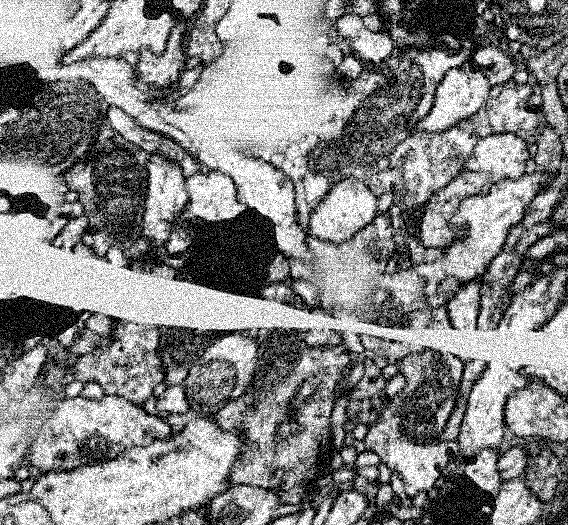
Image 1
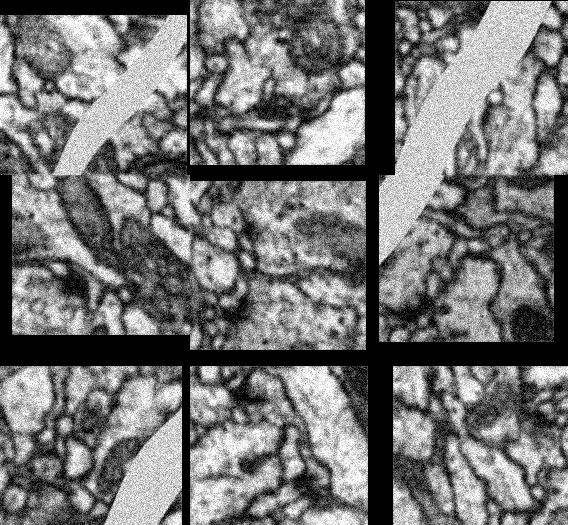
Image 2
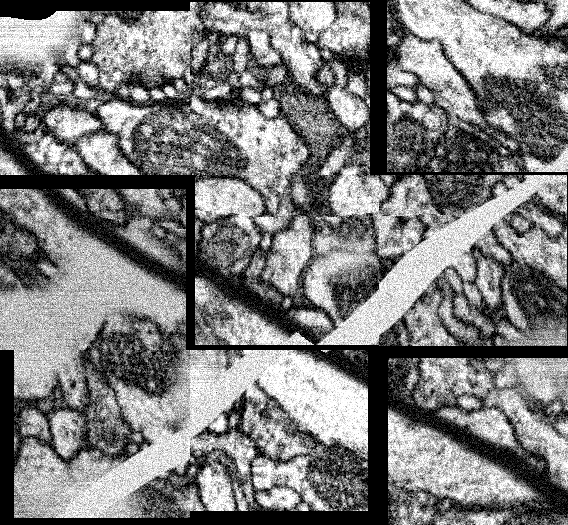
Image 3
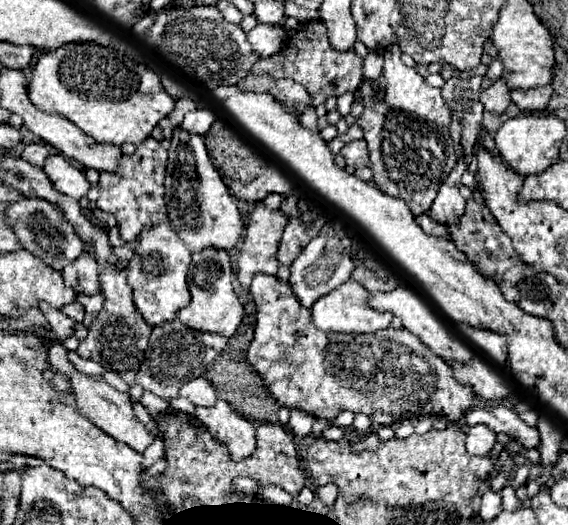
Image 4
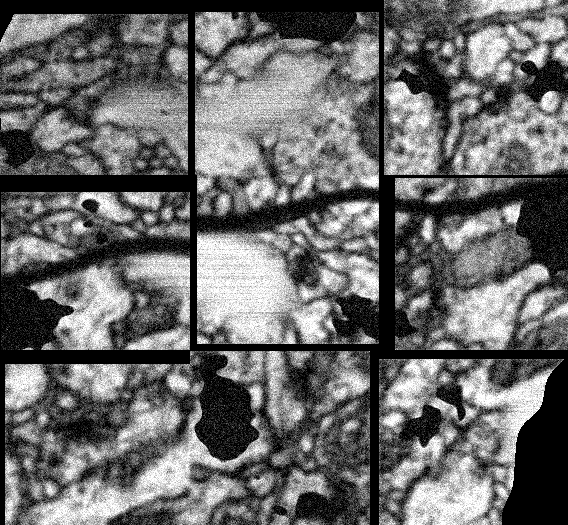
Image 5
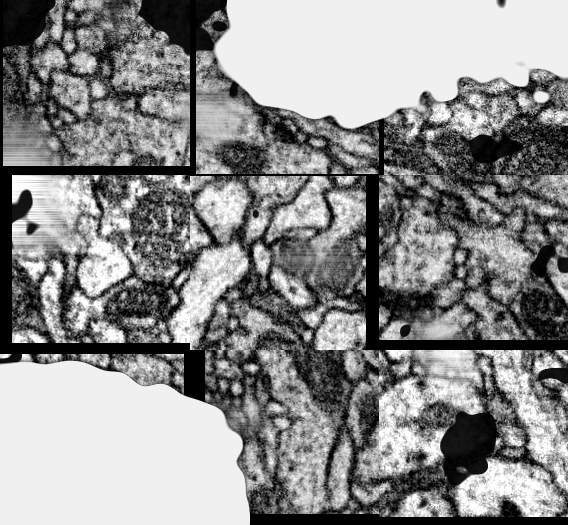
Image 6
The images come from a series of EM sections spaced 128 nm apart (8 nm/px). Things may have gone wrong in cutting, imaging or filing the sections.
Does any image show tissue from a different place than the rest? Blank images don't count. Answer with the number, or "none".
none

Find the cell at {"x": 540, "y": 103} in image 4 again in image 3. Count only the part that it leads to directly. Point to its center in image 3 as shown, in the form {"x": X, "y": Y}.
{"x": 29, "y": 422}

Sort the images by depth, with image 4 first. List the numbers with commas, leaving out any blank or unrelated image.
4, 3, 1, 6, 2, 5

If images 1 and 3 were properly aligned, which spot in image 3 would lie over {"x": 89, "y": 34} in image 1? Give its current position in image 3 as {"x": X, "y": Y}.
{"x": 485, "y": 9}

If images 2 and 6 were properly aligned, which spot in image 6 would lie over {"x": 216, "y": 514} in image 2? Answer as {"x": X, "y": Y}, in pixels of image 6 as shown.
{"x": 390, "y": 473}

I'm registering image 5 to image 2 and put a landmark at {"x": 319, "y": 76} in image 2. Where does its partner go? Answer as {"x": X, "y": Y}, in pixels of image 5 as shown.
{"x": 304, "y": 159}

